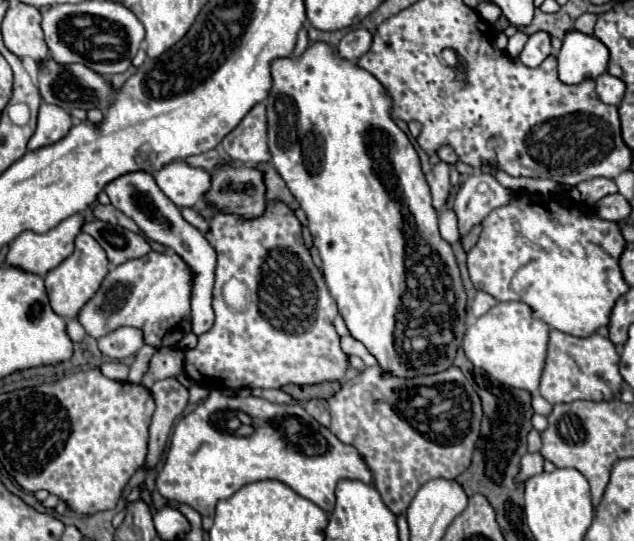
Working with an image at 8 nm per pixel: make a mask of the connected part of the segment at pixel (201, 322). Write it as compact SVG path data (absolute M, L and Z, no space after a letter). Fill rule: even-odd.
M148 172L124 174L106 186L106 194L108 194L112 206L116 206L126 216L130 216L148 238L162 242L164 246L176 250L176 254L180 254L184 258L184 262L192 268L192 272L196 274L194 288L192 288L192 332L196 336L208 332L214 322L214 310L212 310L212 286L214 286L214 268L216 268L214 248L208 244L208 240L202 236L202 232L198 228L194 228L192 224L188 224L182 218L180 208L174 206L162 194L162 190L156 186L152 174L148 174Z

